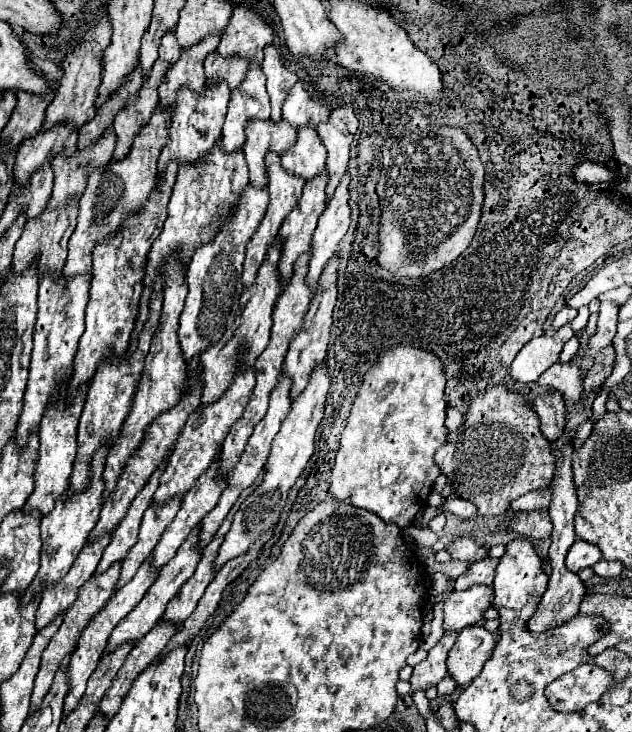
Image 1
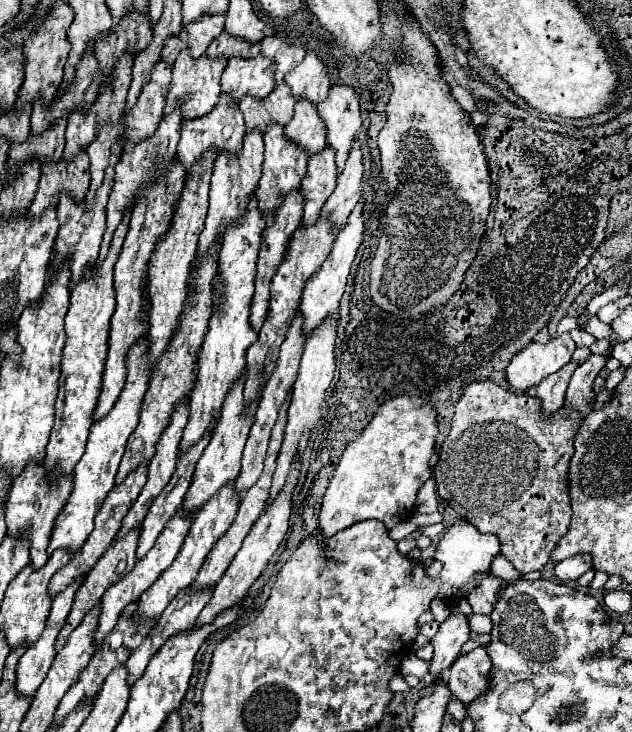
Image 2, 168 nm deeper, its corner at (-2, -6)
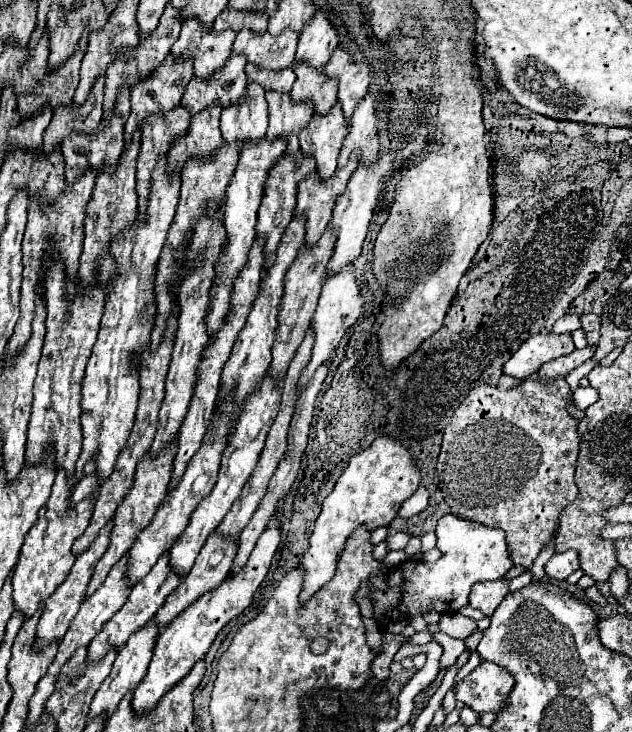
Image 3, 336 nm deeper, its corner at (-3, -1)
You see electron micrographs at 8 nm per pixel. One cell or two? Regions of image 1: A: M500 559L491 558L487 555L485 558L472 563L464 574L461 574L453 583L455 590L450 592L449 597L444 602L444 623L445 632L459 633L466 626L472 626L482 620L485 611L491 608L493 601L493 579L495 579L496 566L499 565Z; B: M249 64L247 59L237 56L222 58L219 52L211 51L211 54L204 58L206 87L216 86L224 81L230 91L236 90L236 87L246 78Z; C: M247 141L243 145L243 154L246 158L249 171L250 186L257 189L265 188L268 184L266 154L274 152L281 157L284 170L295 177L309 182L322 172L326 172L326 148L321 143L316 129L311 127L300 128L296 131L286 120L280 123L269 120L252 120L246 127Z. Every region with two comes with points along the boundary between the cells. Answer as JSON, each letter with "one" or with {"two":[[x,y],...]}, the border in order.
{"A":{"two":[[491,584],[474,584],[465,589],[455,590]]},"B":"one","C":{"two":[[297,131],[294,144],[285,153],[280,155]]}}

